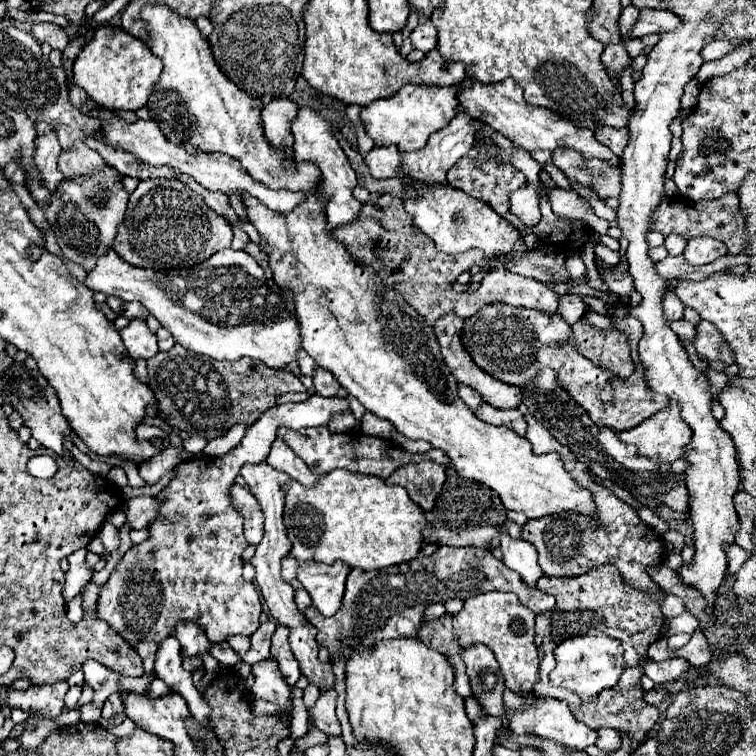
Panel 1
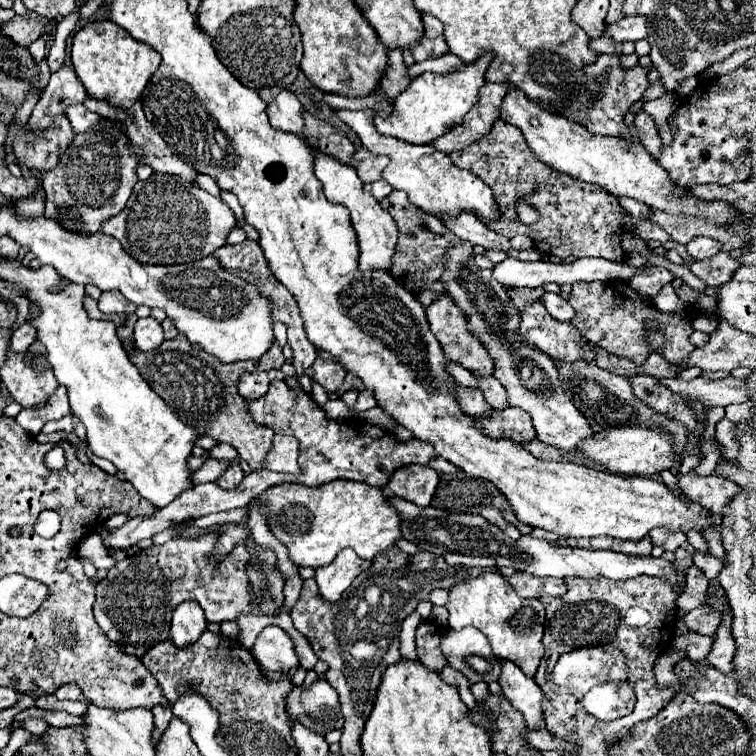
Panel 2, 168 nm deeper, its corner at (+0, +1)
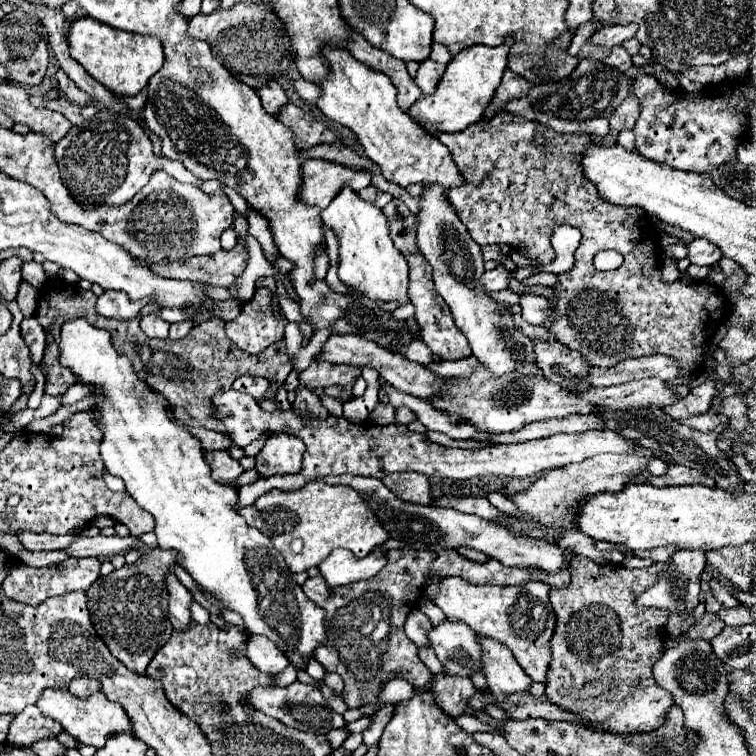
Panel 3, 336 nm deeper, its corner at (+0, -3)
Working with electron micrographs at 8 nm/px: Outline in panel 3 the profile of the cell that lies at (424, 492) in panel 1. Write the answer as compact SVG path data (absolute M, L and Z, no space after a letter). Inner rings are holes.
M388 474L388 478L382 480L400 500L412 502L412 504L430 504L430 484L428 478L422 474Z

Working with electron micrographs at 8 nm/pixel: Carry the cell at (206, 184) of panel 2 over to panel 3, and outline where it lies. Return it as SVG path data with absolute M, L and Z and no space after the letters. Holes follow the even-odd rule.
M100 108L90 120L68 130L68 134L56 144L56 162L68 190L88 204L124 204L142 190L150 174L160 168L180 182L198 184L198 178L188 172L182 162L154 156L144 128L134 118L108 108Z

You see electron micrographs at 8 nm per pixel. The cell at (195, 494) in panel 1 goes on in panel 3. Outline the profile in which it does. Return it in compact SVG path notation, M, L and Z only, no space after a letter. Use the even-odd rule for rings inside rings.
M154 548L138 558L134 564L100 576L88 590L88 610L96 634L110 648L112 656L118 658L128 670L144 674L154 654L168 642L172 624L168 620L168 590L164 574L176 564L176 552Z

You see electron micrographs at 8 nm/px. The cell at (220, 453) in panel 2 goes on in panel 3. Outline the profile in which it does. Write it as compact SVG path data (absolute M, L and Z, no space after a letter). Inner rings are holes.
M274 434L256 456L256 470L262 476L296 474L302 466L304 442L292 434Z

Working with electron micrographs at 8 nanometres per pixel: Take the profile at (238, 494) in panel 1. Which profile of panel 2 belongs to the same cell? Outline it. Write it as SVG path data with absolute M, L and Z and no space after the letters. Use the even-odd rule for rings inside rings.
M230 466L230 468L216 480L216 484L218 484L220 488L224 488L224 490L232 490L232 488L236 488L236 486L242 482L242 478L244 478L244 474L242 474L240 466Z

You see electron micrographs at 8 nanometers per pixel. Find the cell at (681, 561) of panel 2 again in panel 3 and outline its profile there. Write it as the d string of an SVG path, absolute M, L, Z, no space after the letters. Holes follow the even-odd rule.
M576 554L570 562L572 582L568 588L550 590L550 602L556 610L558 624L552 638L552 662L548 670L546 696L560 708L580 712L590 720L588 726L600 732L626 734L626 732L644 732L646 728L660 728L666 720L668 710L674 706L672 696L666 690L660 690L652 678L652 666L662 656L664 646L658 636L658 628L666 624L666 610L638 608L634 604L636 596L656 584L658 574L666 570L666 564L652 564L650 568L628 570L614 564L596 564L586 556ZM584 606L584 614L576 614ZM572 614L572 618L568 618Z

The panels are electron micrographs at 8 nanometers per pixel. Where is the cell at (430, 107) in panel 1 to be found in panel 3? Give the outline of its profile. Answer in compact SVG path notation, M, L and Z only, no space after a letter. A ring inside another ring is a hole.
M504 38L504 42L496 48L488 48L484 44L470 46L456 54L448 64L438 88L430 96L422 96L416 106L412 106L412 118L424 126L430 134L436 132L462 132L470 124L476 124L484 118L484 110L488 108L496 88L500 86L502 74L508 64L508 50L512 46L512 38Z

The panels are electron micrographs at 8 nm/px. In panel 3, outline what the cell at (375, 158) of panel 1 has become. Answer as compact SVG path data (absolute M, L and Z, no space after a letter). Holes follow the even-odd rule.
M306 160L302 164L302 184L298 188L298 200L308 206L318 206L324 210L336 194L348 186L354 192L370 184L370 174L362 170L352 170L342 164L326 160Z

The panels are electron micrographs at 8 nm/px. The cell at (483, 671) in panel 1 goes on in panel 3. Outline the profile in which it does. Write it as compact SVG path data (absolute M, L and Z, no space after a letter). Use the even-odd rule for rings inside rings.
M444 620L428 632L428 640L448 674L470 676L480 670L482 648L478 636L464 622Z

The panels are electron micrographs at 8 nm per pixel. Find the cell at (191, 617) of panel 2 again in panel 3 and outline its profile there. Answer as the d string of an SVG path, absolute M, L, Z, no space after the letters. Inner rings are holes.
M166 574L168 584L172 586L172 590L176 588L176 592L168 590L168 618L172 622L174 628L186 628L190 624L190 604L192 604L192 594L178 582L178 578L174 574Z

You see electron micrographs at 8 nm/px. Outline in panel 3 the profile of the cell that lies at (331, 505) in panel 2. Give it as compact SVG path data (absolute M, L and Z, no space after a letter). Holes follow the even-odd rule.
M312 480L298 490L270 490L262 494L252 506L238 510L248 526L258 528L262 534L272 538L274 548L284 556L292 572L304 572L320 562L334 548L348 548L358 558L364 558L372 548L388 540L386 530L380 526L378 518L368 510L368 504L346 486L328 486L320 480ZM300 540L302 544L294 544Z

